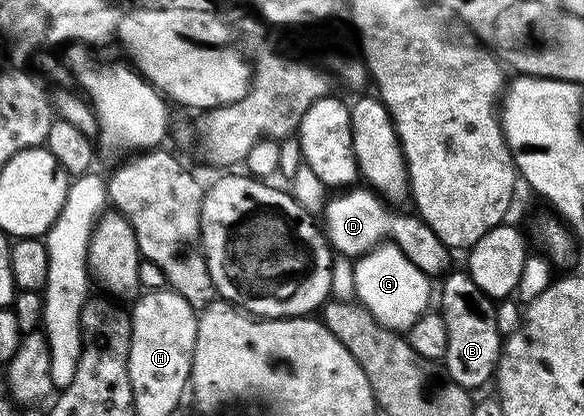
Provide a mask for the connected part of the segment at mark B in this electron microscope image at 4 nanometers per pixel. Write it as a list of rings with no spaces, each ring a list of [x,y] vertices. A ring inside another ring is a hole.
[[[451,271],[442,281],[440,305],[438,311],[444,318],[448,333],[448,350],[444,367],[451,381],[467,390],[475,390],[481,384],[491,383],[498,366],[498,357],[502,354],[504,332],[498,329],[495,305],[481,298],[478,288],[465,271]]]

